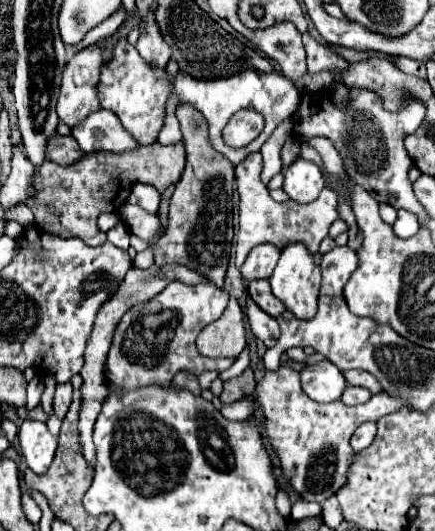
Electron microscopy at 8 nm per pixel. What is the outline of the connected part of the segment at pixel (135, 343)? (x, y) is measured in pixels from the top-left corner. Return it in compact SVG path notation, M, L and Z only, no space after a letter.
M171 282L155 298L127 310L113 334L109 356L105 362L107 382L111 390L137 390L139 386L151 384L169 386L173 382L173 376L181 370L195 376L207 370L227 370L233 364L231 360L205 358L195 346L197 334L207 324L221 318L227 302L229 294L225 290L219 290L217 286L211 286L209 282L199 282L193 286Z

